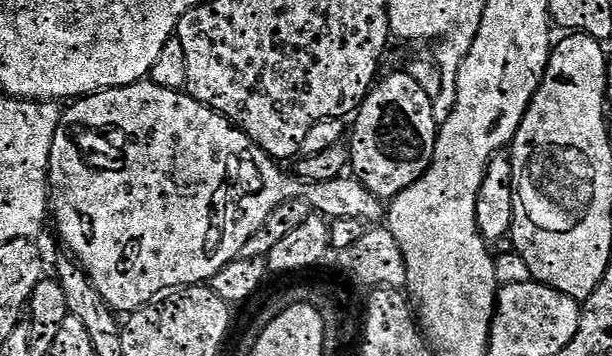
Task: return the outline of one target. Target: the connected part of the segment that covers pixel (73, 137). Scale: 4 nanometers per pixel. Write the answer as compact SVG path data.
M143 79L137 81L134 85L120 85L117 89L104 89L101 93L89 94L75 100L71 105L74 106L70 110L67 108L63 112L62 119L58 123L58 130L54 136L52 151L50 152L50 179L48 185L52 190L52 217L53 220L54 217L58 220L58 233L66 240L67 247L71 249L67 250L73 254L78 264L89 273L91 281L100 291L102 298L106 300L106 304L119 314L129 315L142 305L149 305L163 291L173 291L182 288L184 285L209 283L225 265L238 260L242 256L244 243L248 243L248 239L252 239L252 235L256 235L256 231L260 231L260 227L264 227L264 219L268 219L268 215L275 207L285 201L302 197L303 193L305 200L310 203L311 210L317 211L327 219L355 217L358 221L370 221L366 223L381 222L378 221L381 217L383 220L383 198L377 197L372 191L365 189L353 176L343 175L331 181L316 181L307 184L305 193L302 191L303 182L293 172L290 172L291 174L282 173L281 167L278 166L281 164L273 157L263 156L261 158L262 190L250 189L245 193L244 190L230 185L230 181L226 176L237 167L238 157L242 157L242 161L246 165L250 165L254 161L255 150L252 148L250 137L237 125L233 125L227 117L223 117L222 114L215 111L215 109L211 109L208 105L201 105L195 97L191 97L185 91L160 87L149 79Z

